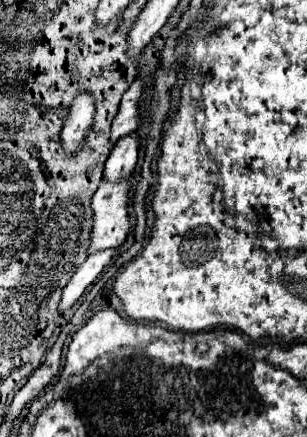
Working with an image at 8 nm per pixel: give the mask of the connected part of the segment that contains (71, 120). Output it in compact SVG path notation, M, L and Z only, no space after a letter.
M78 94L70 106L70 114L66 116L64 128L60 134L64 142L64 150L68 154L74 154L82 148L86 130L90 128L92 120L94 120L94 102L86 94Z

